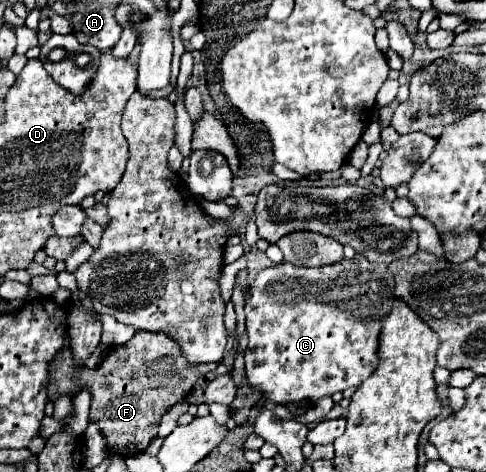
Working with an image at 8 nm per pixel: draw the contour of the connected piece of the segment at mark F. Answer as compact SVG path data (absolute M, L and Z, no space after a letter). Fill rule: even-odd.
M135 332L135 336L121 346L111 346L99 368L83 368L75 372L70 349L57 352L49 366L49 400L57 400L59 394L73 394L77 388L91 390L91 414L89 420L99 424L109 452L119 456L133 456L143 452L157 436L161 416L179 400L185 400L197 378L215 370L217 364L189 364L183 360L179 346L161 332Z

